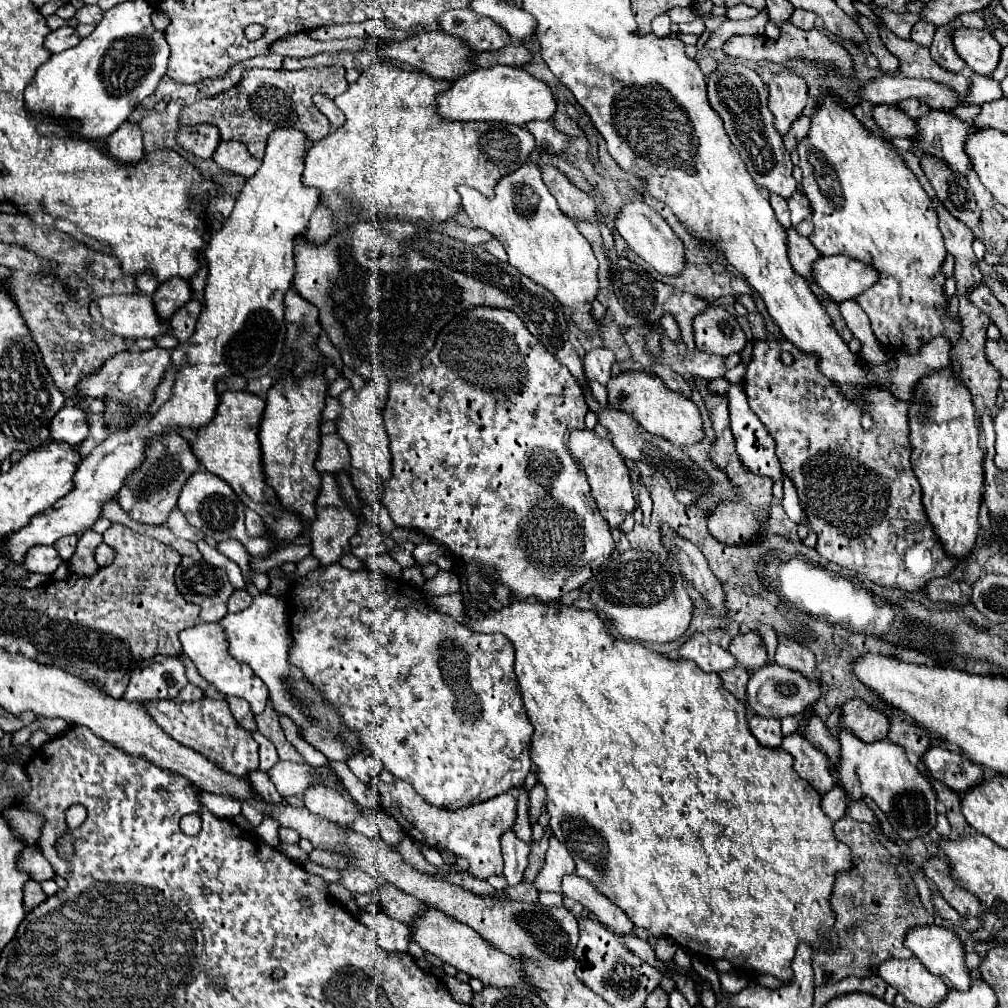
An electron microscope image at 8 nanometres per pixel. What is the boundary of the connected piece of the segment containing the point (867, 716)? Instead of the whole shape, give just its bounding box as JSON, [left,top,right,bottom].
[839,698,889,744]

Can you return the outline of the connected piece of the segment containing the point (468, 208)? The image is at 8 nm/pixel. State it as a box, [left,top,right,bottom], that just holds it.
[459,164,599,334]

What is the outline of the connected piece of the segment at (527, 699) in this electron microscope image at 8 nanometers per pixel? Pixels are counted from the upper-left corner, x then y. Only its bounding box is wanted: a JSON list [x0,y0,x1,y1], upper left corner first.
[467,600,853,982]

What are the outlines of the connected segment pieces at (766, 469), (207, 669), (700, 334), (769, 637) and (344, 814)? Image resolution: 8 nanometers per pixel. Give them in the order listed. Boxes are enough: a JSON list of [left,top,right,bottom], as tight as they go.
[[727,382,783,482],[179,624,267,716],[693,306,747,356],[761,626,777,664],[303,786,359,826]]

